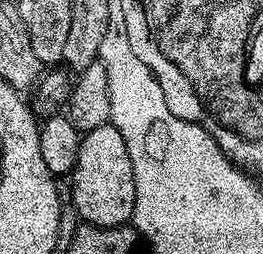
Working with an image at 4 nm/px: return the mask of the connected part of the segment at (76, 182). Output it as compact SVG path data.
M112 124L94 127L80 138L76 165L70 172L72 179L72 205L81 222L112 229L115 225L127 225L132 220L136 184L134 167L130 163L130 151L126 151L126 139Z

